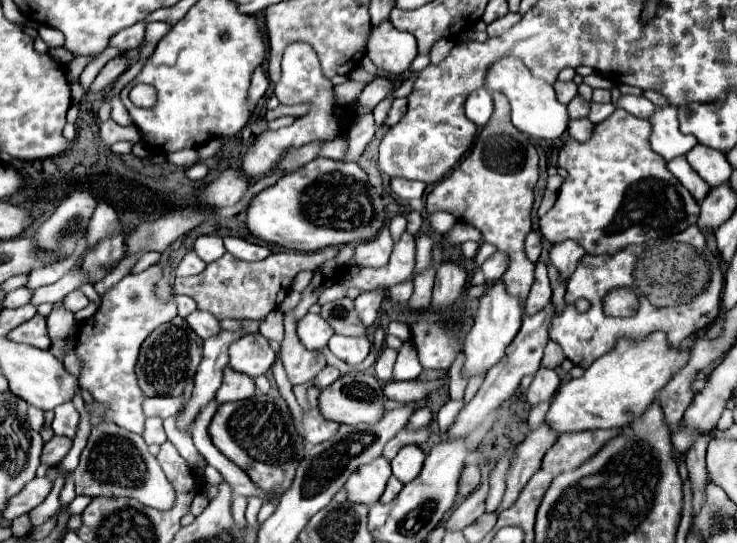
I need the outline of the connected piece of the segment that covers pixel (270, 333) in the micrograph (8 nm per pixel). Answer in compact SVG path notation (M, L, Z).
M278 310L270 312L260 324L260 334L266 336L269 341L282 342L282 338L284 338L284 314Z

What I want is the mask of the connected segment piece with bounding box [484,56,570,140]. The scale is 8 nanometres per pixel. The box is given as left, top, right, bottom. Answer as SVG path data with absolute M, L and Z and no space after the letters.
M510 56L510 58L502 58L496 64L492 64L484 80L484 86L490 92L502 92L504 96L508 96L510 106L512 106L512 124L520 132L532 138L542 138L542 140L556 140L566 132L568 120L570 120L566 104L560 104L554 88L546 80L534 76L526 68L526 64L520 62L518 58Z

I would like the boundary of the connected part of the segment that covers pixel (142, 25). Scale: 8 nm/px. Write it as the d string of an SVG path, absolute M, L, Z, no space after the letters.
M138 22L138 24L134 24L130 28L124 28L118 34L114 34L110 38L110 46L120 48L120 50L138 48L142 44L142 40L144 40L144 34L146 34L146 22Z

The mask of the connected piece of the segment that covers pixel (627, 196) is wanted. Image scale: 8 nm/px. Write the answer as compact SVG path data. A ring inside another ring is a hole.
M616 108L610 118L594 126L588 140L578 142L568 138L564 142L560 148L558 166L568 170L568 178L564 180L552 210L540 218L540 232L550 244L574 240L586 250L586 254L612 256L630 244L644 244L652 238L666 238L696 224L696 216L700 216L698 202L692 200L692 194L668 172L666 160L650 148L648 136L648 120L636 118Z

